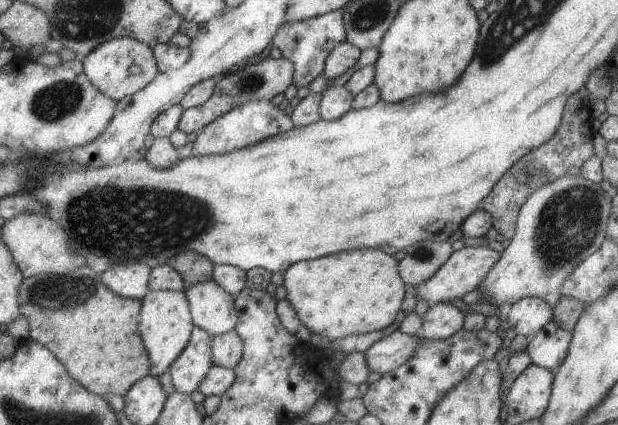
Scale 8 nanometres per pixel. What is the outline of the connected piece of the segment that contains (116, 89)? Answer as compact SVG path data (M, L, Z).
M131 37L114 38L99 45L81 59L90 81L117 102L144 89L160 73L154 50L146 43Z

